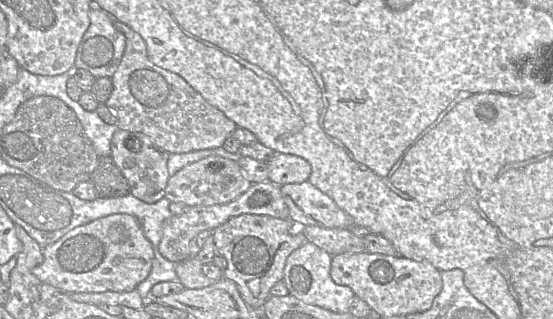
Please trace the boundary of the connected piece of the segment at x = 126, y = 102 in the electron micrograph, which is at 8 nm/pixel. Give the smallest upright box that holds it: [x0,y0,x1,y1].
[104,19,237,154]

